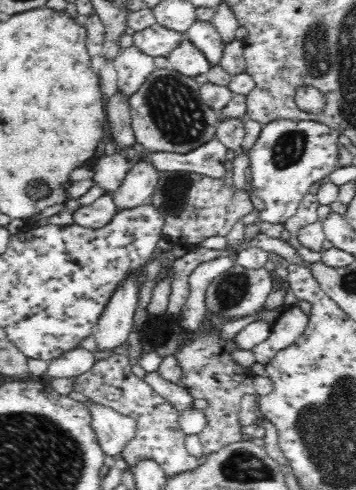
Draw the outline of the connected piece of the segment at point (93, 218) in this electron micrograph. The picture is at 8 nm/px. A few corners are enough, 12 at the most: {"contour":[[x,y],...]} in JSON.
{"contour":[[113,193],[74,211],[75,223],[100,229],[120,209]]}

